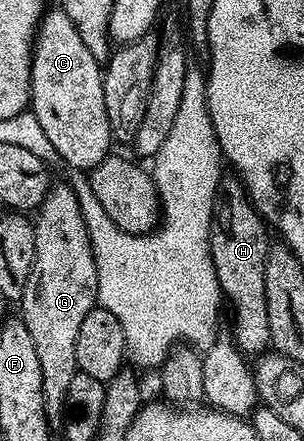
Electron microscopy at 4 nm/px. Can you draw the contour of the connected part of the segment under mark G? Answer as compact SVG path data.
M54 183L49 189L49 193L43 198L43 202L35 210L35 219L33 220L33 229L35 230L35 262L31 266L31 274L27 277L27 286L23 286L23 294L19 301L21 313L19 319L21 323L27 326L27 330L31 333L31 338L35 342L35 351L39 357L39 367L43 369L43 406L45 407L45 416L50 422L57 422L62 419L65 411L65 398L67 390L71 386L71 378L77 376L79 371L77 367L77 359L75 358L75 342L79 339L79 325L83 323L83 318L87 318L87 314L91 314L93 308L98 307L97 302L97 257L93 254L93 247L89 245L89 231L83 222L83 214L79 210L81 200L79 196L72 192L65 184Z

